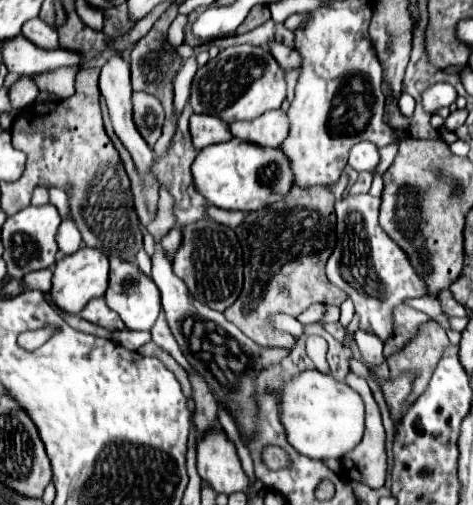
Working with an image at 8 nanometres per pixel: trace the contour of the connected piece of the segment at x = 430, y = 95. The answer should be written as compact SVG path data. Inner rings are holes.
M437 82L423 92L423 110L435 114L443 106L451 106L457 98L457 90L447 82Z

